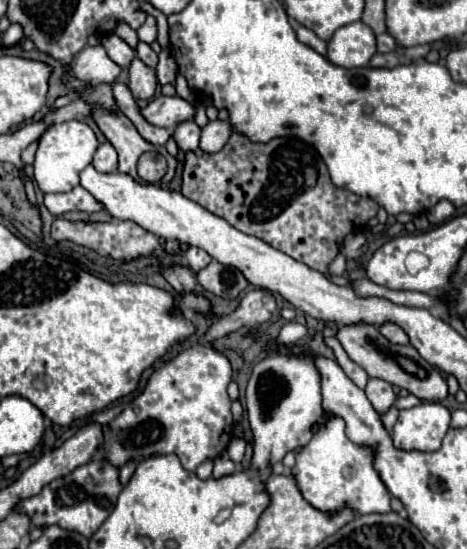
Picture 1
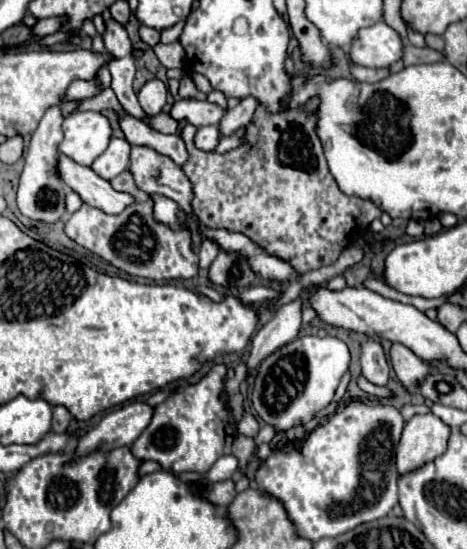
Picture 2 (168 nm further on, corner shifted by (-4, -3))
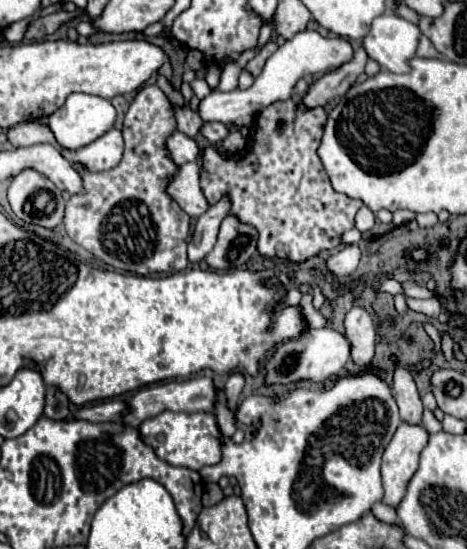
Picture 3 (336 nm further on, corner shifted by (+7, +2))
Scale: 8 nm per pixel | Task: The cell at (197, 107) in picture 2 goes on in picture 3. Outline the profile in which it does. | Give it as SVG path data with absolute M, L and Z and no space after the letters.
M303 31L297 33L297 37L293 37L291 41L285 41L265 63L261 75L255 79L255 83L241 91L235 89L231 93L223 93L223 91L211 91L207 97L203 97L199 101L199 117L203 121L219 121L219 123L235 123L235 125L249 125L253 121L253 117L257 117L257 113L279 99L287 99L291 95L291 87L297 83L297 79L307 79L309 83L313 83L315 79L319 79L323 73L327 73L329 69L349 61L353 57L351 45L345 39L325 39L321 37L317 31Z

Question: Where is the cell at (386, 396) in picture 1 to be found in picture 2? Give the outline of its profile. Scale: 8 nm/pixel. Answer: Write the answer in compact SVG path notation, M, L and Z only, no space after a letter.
M366 338L362 342L362 348L360 348L360 364L362 364L362 374L378 384L378 386L386 386L388 382L388 360L386 360L386 354L384 354L384 348L382 344L376 340L376 338Z

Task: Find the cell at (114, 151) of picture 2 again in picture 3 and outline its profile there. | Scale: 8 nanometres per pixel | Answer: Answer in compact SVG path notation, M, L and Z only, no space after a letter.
M109 129L105 135L89 143L87 147L81 147L77 151L63 151L63 155L83 165L87 171L107 171L113 169L123 155L123 137L121 131Z

